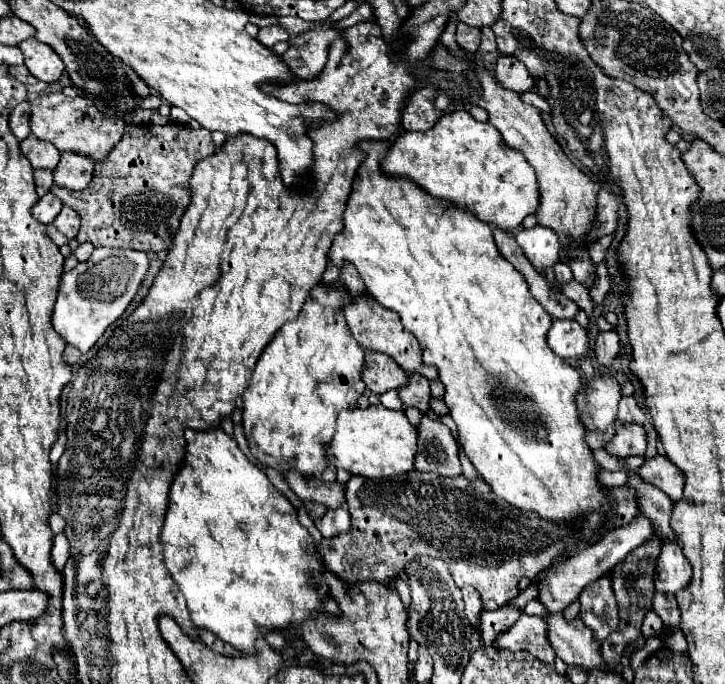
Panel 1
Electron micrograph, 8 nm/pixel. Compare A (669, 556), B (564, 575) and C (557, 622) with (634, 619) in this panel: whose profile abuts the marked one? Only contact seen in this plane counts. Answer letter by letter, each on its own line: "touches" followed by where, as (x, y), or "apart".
A: touches (655, 565)
B: touches (633, 550)
C: touches (601, 656)

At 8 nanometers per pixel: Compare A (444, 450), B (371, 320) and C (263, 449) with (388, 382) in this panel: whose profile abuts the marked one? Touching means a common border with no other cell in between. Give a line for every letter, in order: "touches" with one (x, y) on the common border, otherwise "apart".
A: apart
B: touches (389, 357)
C: touches (362, 369)

